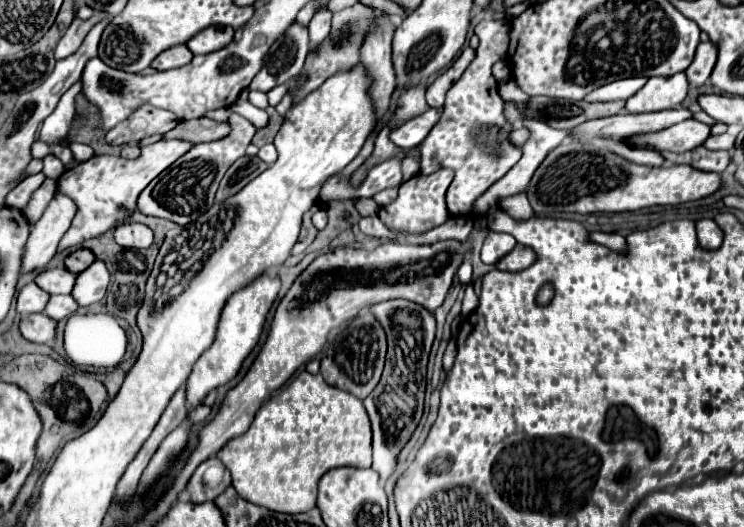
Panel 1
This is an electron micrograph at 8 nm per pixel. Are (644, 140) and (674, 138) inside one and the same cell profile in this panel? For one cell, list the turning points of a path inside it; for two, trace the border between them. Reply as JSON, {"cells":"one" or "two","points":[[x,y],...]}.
{"cells":"one","points":[[659,139]]}

